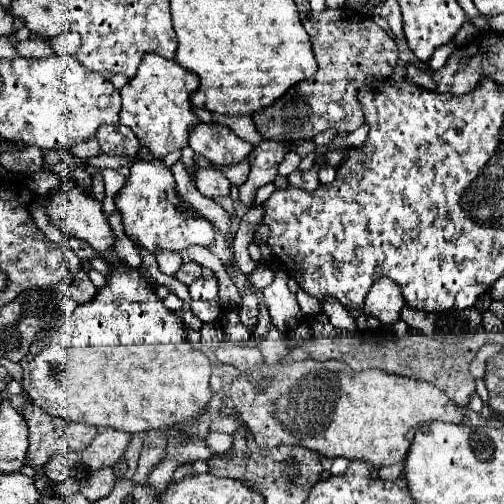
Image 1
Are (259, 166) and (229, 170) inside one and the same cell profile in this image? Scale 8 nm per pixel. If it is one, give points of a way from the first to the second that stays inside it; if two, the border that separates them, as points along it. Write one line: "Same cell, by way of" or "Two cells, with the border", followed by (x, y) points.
Two cells, with the border (239, 188), (240, 185), (243, 185), (245, 183), (245, 180), (248, 178), (250, 172), (250, 162), (247, 158)

